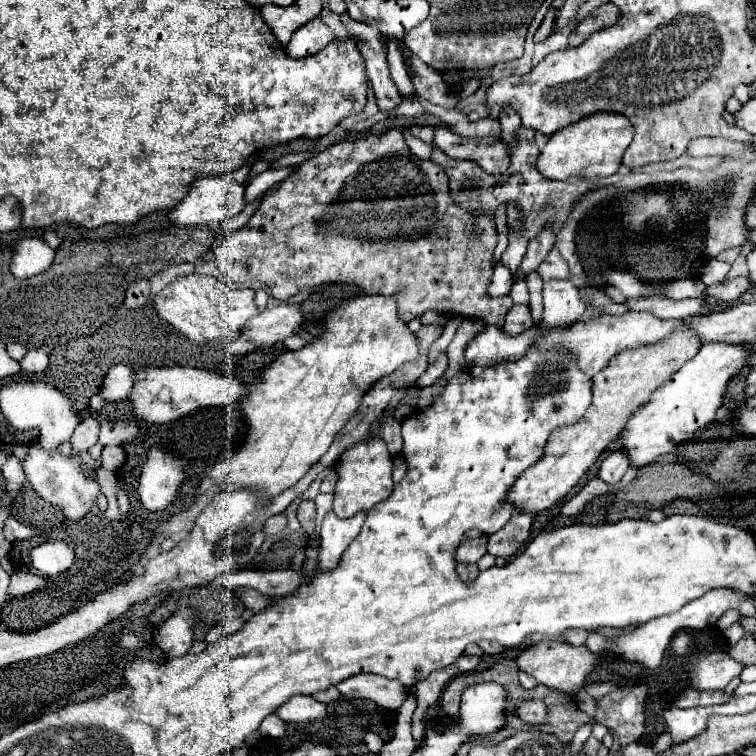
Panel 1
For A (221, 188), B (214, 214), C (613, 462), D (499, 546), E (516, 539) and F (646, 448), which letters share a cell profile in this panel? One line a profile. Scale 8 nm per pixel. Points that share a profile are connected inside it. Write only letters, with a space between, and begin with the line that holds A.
A B
C
D E
F

